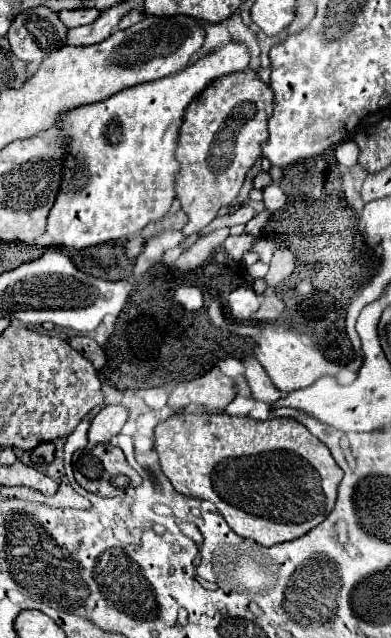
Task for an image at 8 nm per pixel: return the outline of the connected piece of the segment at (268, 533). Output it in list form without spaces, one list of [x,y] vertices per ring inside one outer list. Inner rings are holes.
[[[177,413],[177,415],[169,417],[167,421],[163,421],[161,425],[157,425],[157,429],[155,429],[155,451],[159,455],[159,463],[163,467],[163,473],[169,477],[169,481],[173,483],[173,487],[179,493],[185,493],[185,495],[191,495],[191,497],[197,497],[197,499],[207,499],[207,501],[215,503],[217,511],[223,515],[227,525],[237,535],[241,535],[245,539],[253,539],[253,541],[257,541],[259,545],[265,545],[265,547],[297,539],[297,537],[305,535],[309,529],[313,529],[315,525],[319,525],[331,513],[331,509],[335,505],[335,499],[337,499],[337,485],[343,479],[343,469],[335,463],[329,449],[295,419],[255,421],[251,417],[239,417],[239,415],[227,415],[227,413]]]

